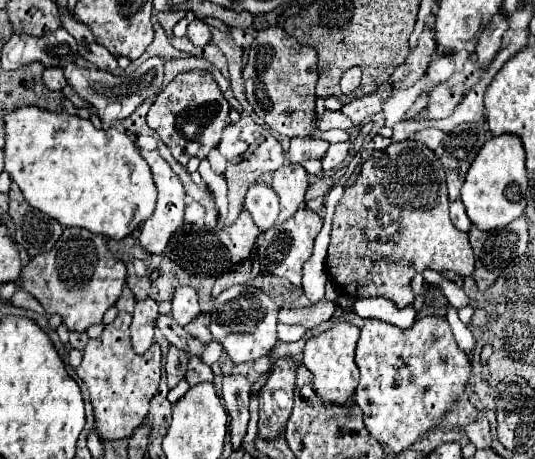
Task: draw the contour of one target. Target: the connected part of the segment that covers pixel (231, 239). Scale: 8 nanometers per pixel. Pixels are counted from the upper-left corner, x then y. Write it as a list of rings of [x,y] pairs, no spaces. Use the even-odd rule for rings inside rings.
[[[243,210],[233,226],[227,226],[217,232],[223,246],[229,250],[229,260],[239,264],[243,260],[251,260],[255,256],[259,228],[255,226],[251,214]]]

